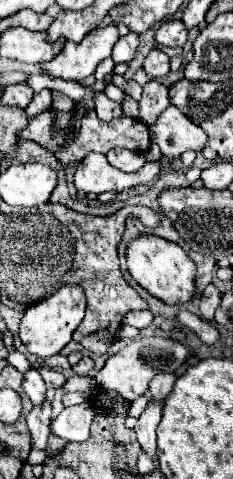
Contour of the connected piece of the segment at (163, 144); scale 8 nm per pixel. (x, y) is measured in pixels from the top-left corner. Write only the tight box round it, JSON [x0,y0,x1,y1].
[149,105,207,159]

